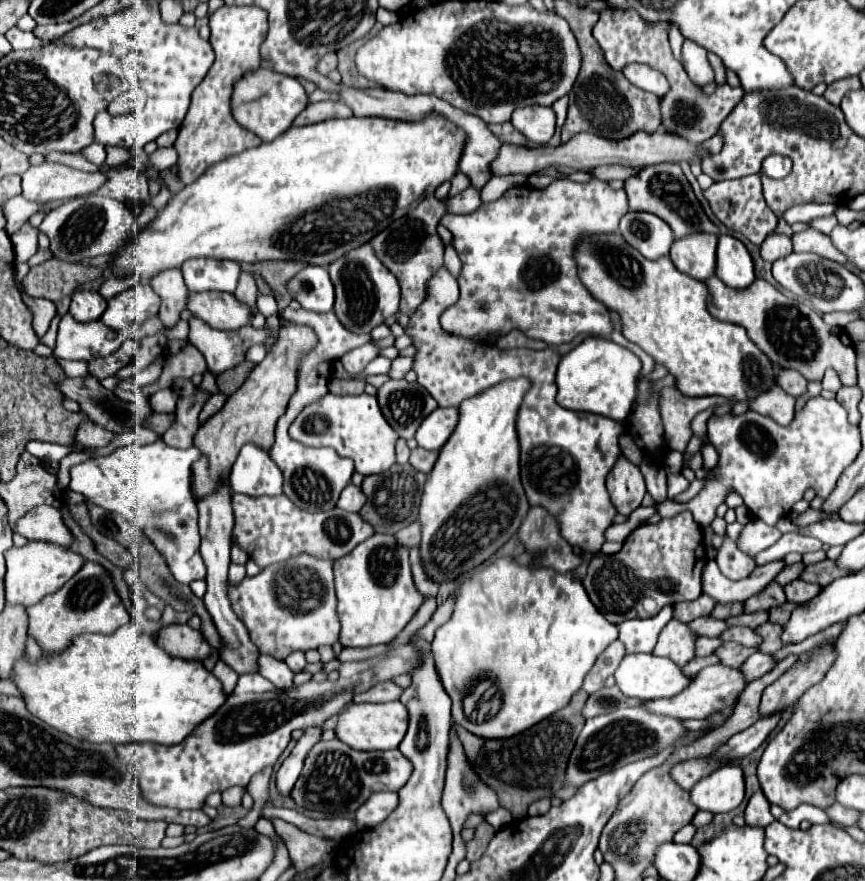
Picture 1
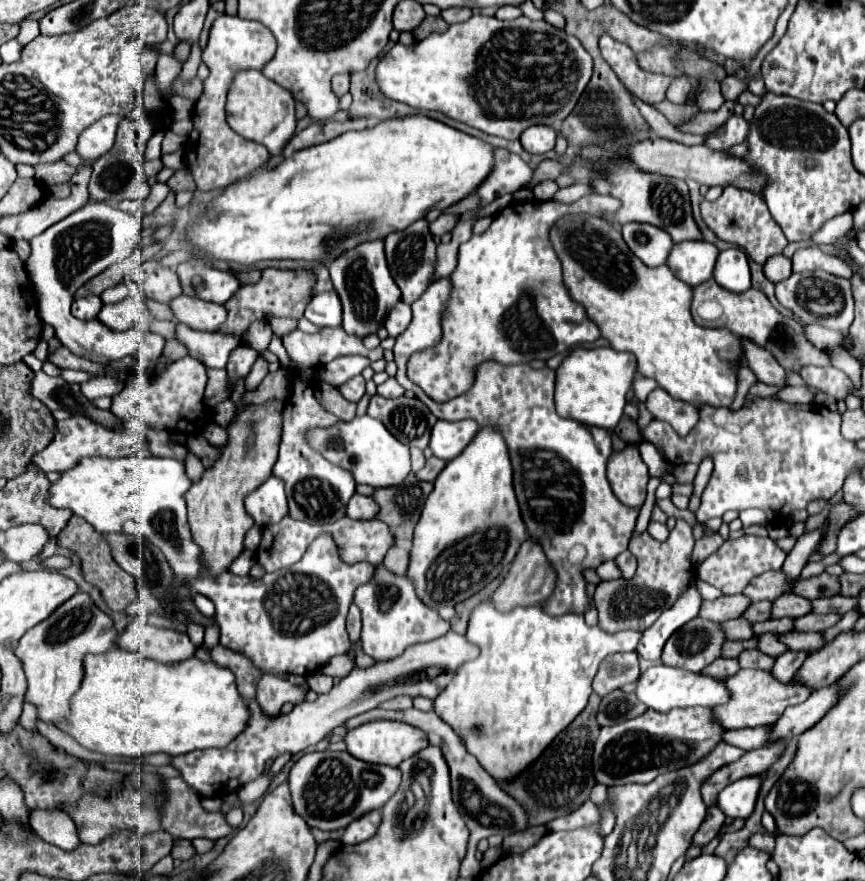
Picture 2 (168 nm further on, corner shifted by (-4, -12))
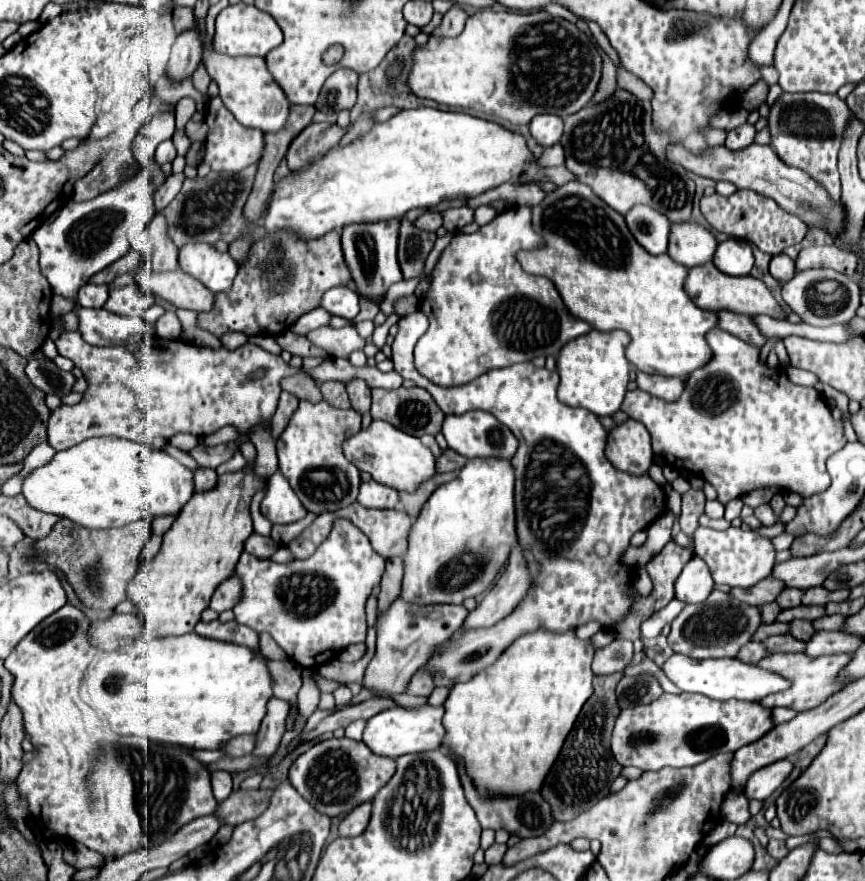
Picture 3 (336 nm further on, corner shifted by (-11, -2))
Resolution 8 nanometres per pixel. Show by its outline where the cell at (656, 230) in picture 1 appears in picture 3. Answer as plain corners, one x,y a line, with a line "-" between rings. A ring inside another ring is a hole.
636,204
626,214
626,224
638,244
650,254
662,254
668,248
668,234
670,234
670,220
660,214
658,210

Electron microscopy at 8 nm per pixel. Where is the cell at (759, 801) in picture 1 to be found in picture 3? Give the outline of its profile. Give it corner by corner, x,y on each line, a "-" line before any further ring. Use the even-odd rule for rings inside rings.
770,838
770,842
768,842
768,854
770,854
772,858
776,858
776,860
782,860
782,858
788,854
788,848
786,848
784,842

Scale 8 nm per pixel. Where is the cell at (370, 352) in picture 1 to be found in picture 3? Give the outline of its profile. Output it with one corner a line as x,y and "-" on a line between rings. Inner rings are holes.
354,380
346,386
346,390
350,394
352,410
356,410
358,414
366,414
370,410
370,388
366,386
366,382

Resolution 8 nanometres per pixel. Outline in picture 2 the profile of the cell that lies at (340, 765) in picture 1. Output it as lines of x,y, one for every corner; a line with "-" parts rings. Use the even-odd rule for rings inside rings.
331,750
305,754
299,762
295,762
295,766
289,774
289,788
291,788
295,812
311,828
321,828
321,830
347,828
353,820
361,818
365,812
383,808
383,804
387,804
387,800
391,800
391,796
399,790
399,786
401,786
401,770
399,768
369,764
369,762
353,758
349,752
331,752

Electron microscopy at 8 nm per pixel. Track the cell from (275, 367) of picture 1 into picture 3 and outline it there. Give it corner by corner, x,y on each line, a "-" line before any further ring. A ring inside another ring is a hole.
248,464
242,472
220,476
214,490
194,494
186,502
164,534
160,552
138,570
126,588
126,598
136,606
136,614
144,620
148,634
182,636
194,630
214,590
234,574
242,554
242,542
254,530
250,502
262,486
264,480
254,476
252,464

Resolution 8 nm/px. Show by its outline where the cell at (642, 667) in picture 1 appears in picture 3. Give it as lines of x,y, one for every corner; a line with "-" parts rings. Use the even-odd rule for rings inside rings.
674,654
666,660
666,664
662,666
664,674
684,692
700,692
700,694
706,694
708,698
712,700
720,700
720,702
726,702
726,700
748,700
748,702
756,702
756,700
762,700
770,694
776,694
776,692
782,692
786,688
790,688
790,680
776,674
776,672
770,672
770,670
764,670
756,664
746,664
738,658
718,658
718,660
694,660
694,658
688,658
684,654

